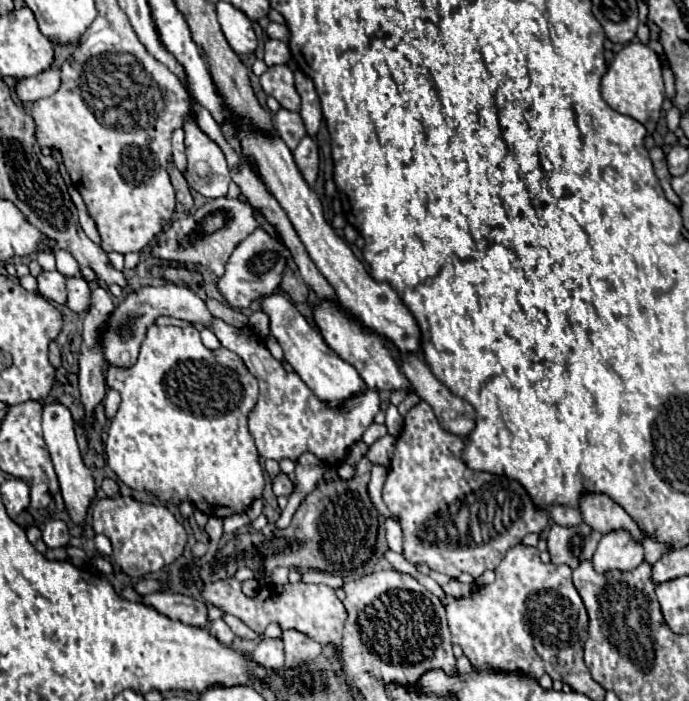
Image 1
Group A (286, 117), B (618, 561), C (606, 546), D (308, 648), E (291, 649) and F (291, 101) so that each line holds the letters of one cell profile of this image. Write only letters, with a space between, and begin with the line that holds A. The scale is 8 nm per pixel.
A
B C
D E
F

